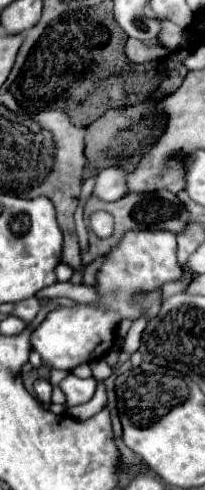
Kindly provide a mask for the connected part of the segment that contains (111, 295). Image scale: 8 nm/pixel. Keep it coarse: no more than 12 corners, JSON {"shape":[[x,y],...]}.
{"shape":[[129,230],[95,274],[99,300],[31,334],[49,370],[105,356],[123,320],[155,318],[179,280],[177,236]]}

